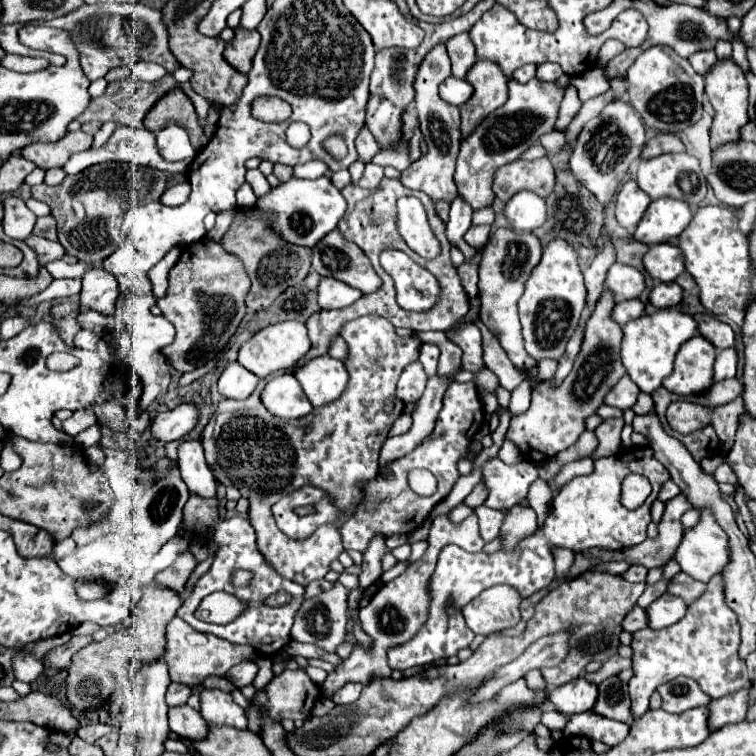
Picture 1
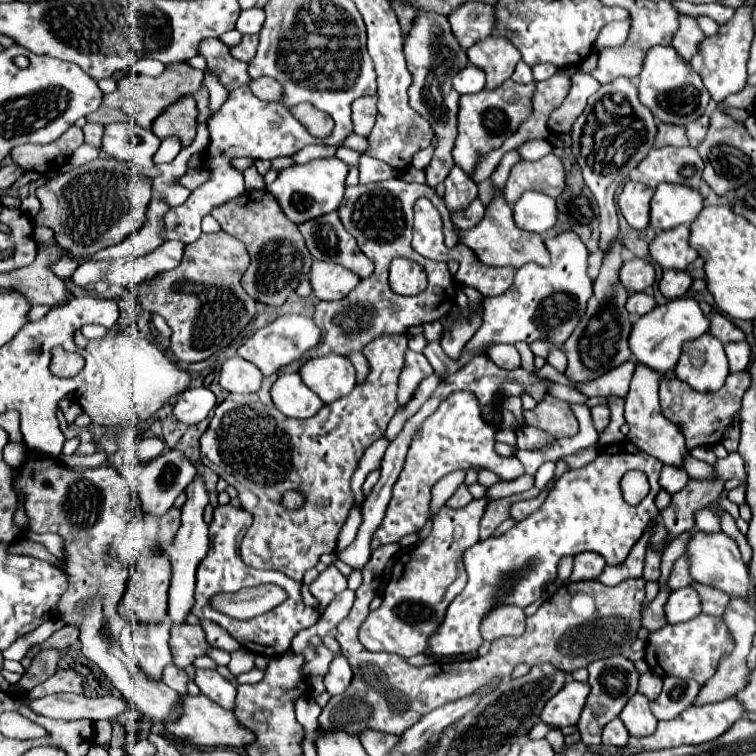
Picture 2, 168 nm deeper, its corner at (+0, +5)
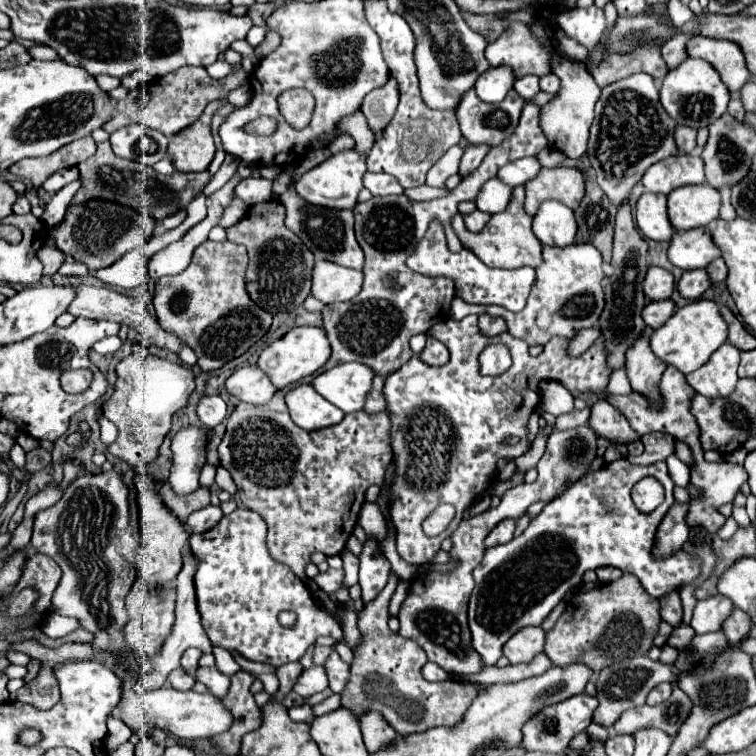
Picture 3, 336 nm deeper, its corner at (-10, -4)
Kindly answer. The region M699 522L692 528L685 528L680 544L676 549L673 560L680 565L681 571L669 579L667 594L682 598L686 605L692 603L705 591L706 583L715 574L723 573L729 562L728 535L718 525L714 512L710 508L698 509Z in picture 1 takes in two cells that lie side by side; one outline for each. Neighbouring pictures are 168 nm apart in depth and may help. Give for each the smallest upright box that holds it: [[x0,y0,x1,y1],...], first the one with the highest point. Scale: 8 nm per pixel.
[[673,508,729,583],[667,572,706,605]]

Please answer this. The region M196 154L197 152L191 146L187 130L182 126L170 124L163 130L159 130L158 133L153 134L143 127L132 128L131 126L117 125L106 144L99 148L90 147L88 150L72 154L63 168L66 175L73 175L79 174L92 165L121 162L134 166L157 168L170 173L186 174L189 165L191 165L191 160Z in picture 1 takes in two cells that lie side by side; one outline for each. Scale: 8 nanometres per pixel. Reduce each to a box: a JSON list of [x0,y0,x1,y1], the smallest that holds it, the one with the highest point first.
[[154,124,197,162],[63,125,191,175]]

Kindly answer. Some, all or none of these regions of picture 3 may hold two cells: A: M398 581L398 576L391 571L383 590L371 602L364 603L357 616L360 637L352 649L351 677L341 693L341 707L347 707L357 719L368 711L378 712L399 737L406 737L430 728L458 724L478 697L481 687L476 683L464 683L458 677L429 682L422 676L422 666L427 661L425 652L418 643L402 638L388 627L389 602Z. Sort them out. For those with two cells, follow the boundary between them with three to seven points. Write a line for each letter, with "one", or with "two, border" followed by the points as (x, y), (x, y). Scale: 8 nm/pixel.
A: one

